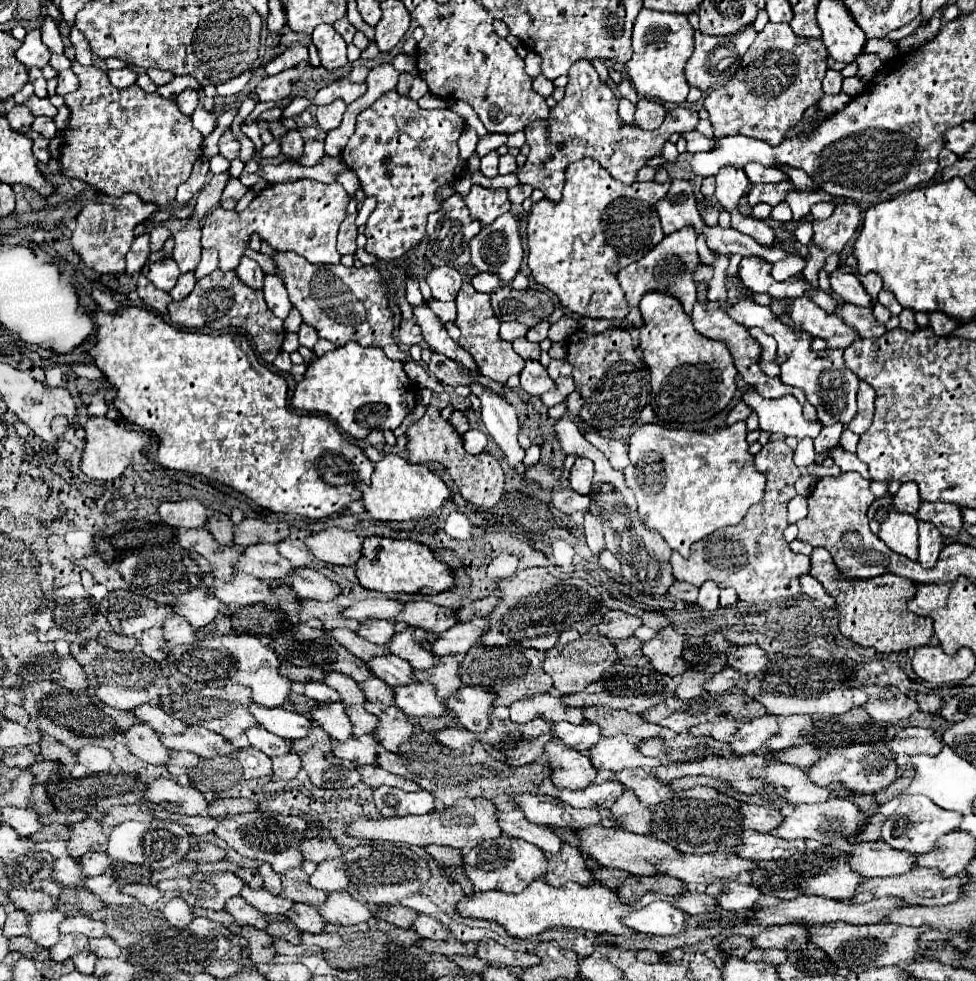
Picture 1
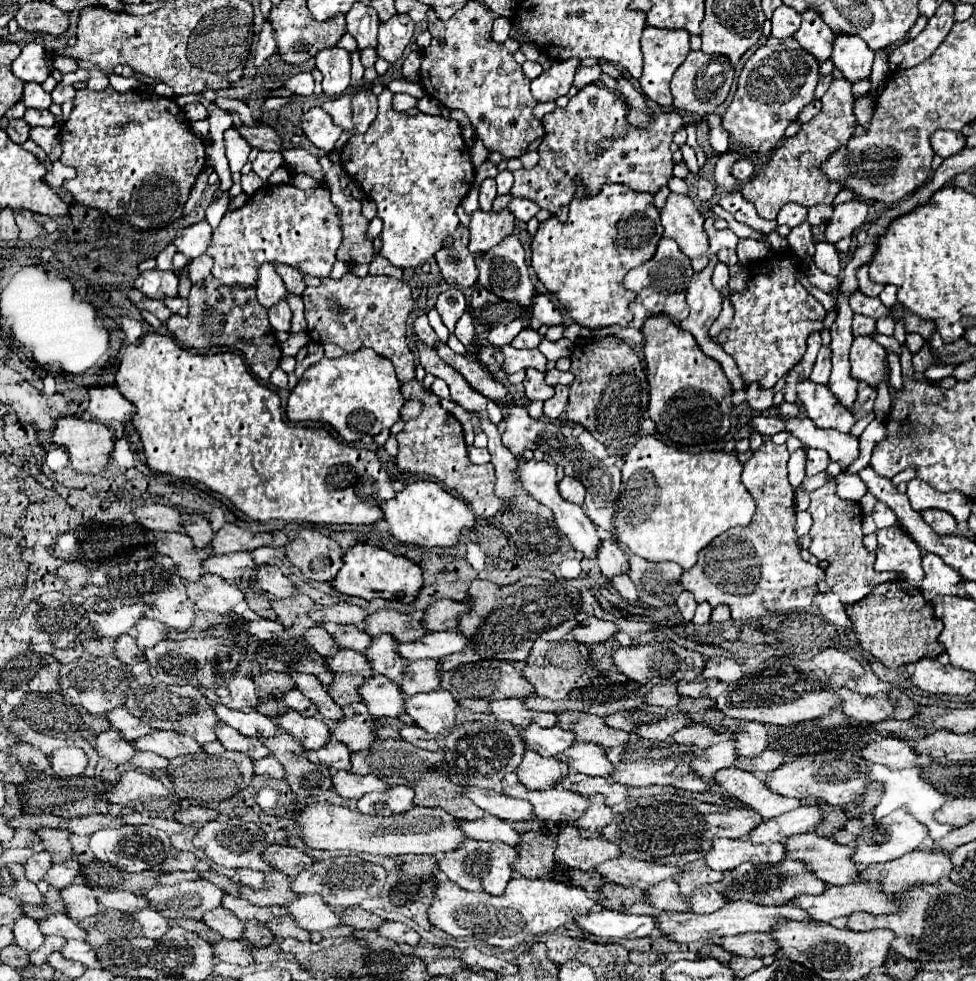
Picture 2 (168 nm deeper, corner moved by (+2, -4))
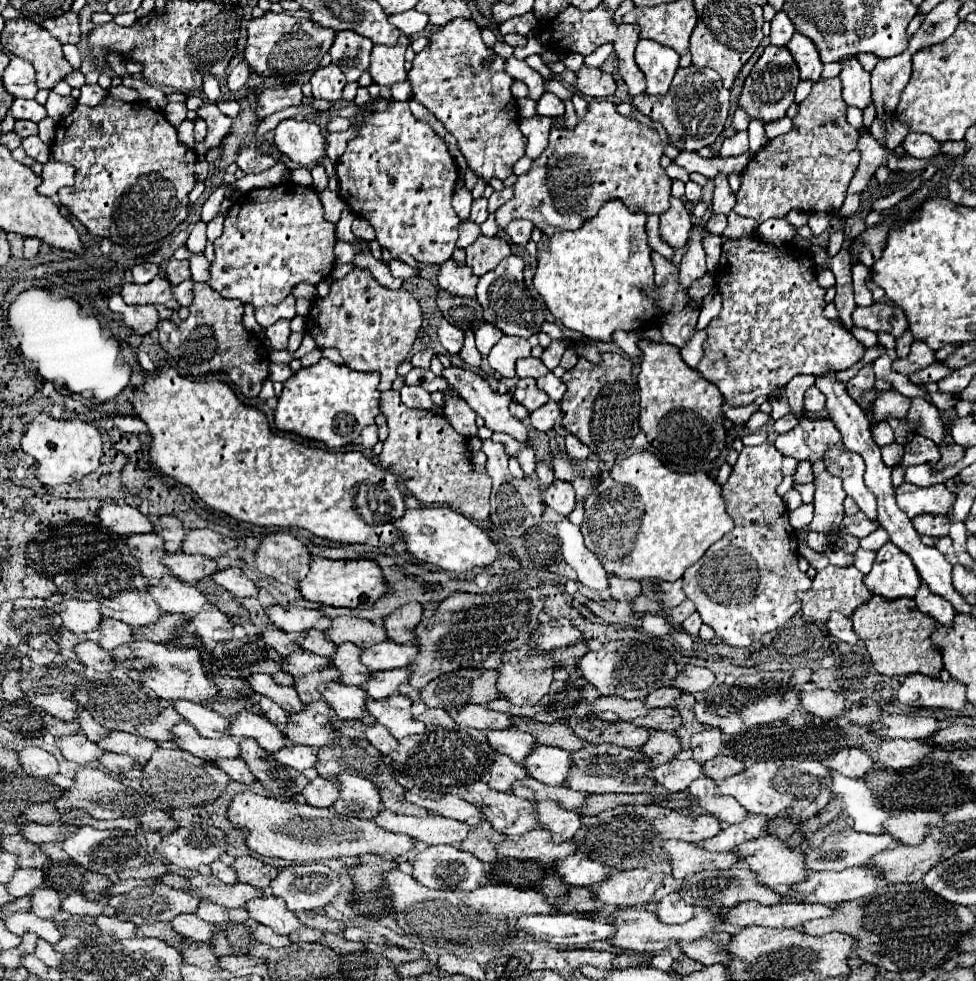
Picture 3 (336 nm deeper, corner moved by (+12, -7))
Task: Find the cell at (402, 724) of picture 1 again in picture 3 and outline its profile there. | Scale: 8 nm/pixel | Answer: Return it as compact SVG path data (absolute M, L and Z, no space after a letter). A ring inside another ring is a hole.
M322 700L304 704L300 712L288 716L288 724L282 732L292 744L306 744L312 748L320 748L330 744L338 736L338 732L330 728L332 716L334 712Z

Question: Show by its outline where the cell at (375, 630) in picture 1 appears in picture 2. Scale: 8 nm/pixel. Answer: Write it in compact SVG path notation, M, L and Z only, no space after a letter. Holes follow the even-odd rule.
M340 625L338 631L334 633L334 639L338 641L340 647L354 649L360 653L366 653L366 645L370 645L372 637L366 635L364 629L356 629L354 625Z

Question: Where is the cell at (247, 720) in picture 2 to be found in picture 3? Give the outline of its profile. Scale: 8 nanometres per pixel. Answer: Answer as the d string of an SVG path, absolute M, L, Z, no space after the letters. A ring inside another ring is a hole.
M176 700L174 708L204 738L220 738L228 728L228 720L222 718L218 712L212 712L204 704L190 702L190 700Z

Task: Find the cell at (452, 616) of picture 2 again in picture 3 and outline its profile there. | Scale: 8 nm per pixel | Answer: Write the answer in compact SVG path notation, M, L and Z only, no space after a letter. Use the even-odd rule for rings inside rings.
M418 602L404 604L384 618L384 630L390 642L396 644L412 644L414 628L422 620L422 606Z

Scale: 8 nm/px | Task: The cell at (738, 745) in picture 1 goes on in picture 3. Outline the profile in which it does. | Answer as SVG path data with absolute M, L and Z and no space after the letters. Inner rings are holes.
M672 760L650 768L646 776L662 786L666 792L684 792L692 780L704 776L704 770L702 764L696 760Z

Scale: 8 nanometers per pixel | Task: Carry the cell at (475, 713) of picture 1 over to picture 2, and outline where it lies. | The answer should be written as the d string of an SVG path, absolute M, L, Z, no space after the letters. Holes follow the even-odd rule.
M444 689L406 699L406 713L416 721L416 725L430 733L446 733L454 729L458 709L460 703Z

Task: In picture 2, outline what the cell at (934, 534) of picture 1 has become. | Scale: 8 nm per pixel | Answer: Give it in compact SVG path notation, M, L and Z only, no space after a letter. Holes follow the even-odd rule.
M936 553L922 555L924 579L922 579L922 595L926 601L934 601L938 595L956 595L956 583L960 581L958 573L950 569Z

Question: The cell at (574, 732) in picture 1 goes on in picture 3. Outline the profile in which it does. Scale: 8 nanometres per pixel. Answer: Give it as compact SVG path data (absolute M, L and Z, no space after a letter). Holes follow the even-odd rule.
M516 728L486 732L486 740L488 744L492 744L492 748L496 748L496 752L510 756L518 764L522 764L522 760L532 752L532 748L536 748L534 736L530 736L528 732L520 732Z

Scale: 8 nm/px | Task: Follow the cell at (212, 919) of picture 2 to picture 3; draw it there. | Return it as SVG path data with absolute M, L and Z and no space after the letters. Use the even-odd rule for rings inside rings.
M180 914L170 926L184 938L192 938L196 942L208 942L212 938L212 924L196 918L196 914Z

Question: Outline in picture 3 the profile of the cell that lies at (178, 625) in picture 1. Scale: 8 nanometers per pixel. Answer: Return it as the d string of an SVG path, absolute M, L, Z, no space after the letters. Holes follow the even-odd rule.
M102 620L100 622L100 640L98 644L104 648L104 650L112 650L124 642L130 642L132 640L132 628L120 620Z

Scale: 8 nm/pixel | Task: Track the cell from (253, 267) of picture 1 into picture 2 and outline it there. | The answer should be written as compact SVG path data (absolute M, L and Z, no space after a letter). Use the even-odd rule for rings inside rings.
M270 263L260 265L260 269L258 269L256 297L258 297L260 305L264 305L264 307L272 307L274 303L278 303L280 299L286 297L284 281L280 279L280 275L274 271L274 267Z

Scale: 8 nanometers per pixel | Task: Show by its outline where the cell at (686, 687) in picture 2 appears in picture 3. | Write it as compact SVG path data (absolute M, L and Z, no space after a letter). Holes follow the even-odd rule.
M660 688L660 690L656 690L656 692L652 692L652 694L648 694L648 696L644 698L644 706L646 706L646 708L664 708L664 706L668 706L670 702L674 702L678 696L682 696L680 690Z

